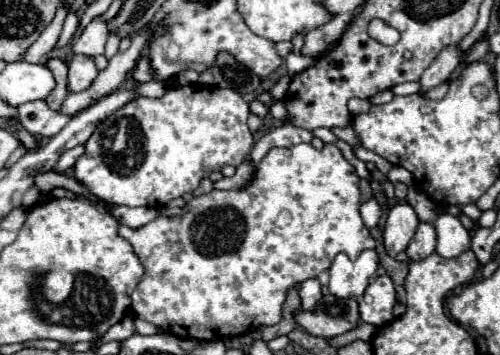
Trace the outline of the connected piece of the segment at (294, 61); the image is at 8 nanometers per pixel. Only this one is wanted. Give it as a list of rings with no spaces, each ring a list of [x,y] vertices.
[[[290,52],[290,54],[286,56],[286,66],[288,66],[288,74],[290,74],[290,76],[304,72],[304,70],[306,70],[308,66],[312,66],[312,64],[314,64],[314,58],[312,58],[312,56],[304,56],[304,54],[296,56],[294,52]]]

